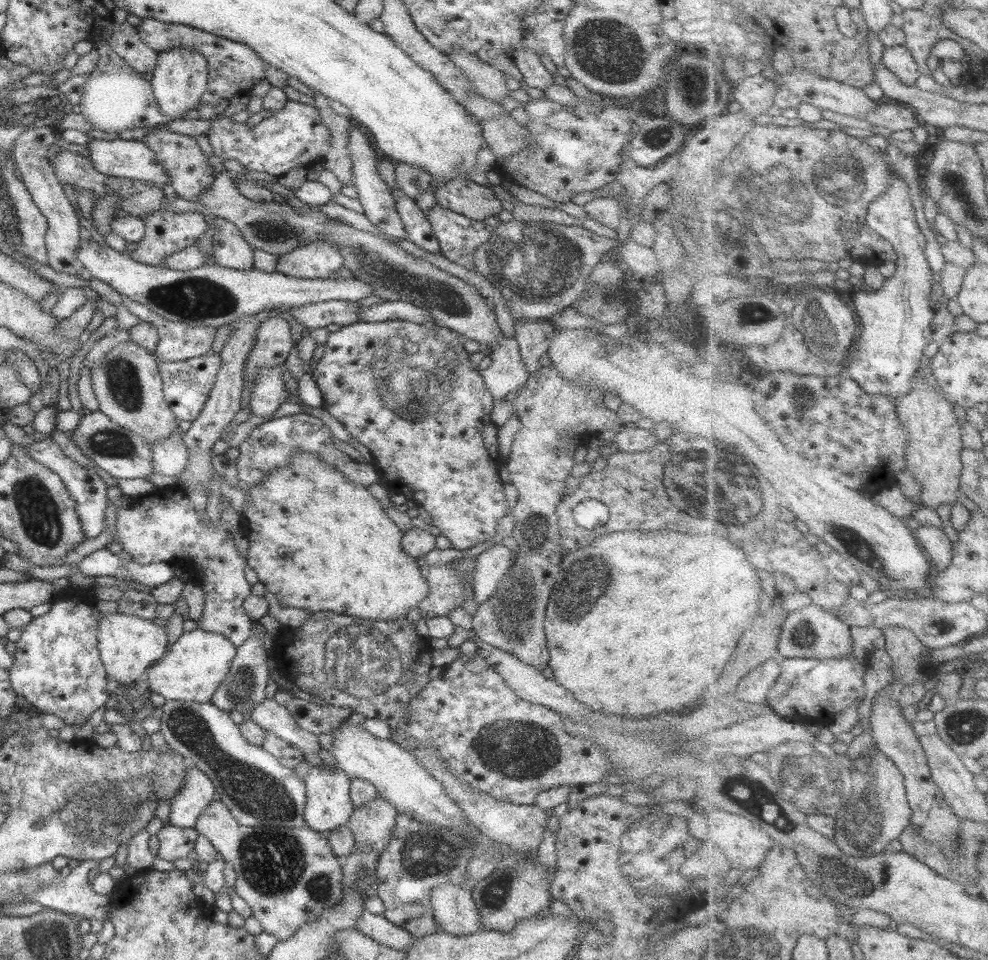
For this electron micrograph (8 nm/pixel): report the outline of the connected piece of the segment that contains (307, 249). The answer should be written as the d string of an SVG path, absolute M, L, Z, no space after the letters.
M314 241L280 256L276 272L286 276L325 279L338 272L343 263L338 247L331 245L330 241Z

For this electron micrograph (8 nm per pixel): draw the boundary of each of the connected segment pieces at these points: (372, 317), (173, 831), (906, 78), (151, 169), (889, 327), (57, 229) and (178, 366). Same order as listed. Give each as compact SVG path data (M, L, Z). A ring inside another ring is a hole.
M383 301L377 305L363 307L359 312L359 320L362 322L386 322L394 320L410 320L416 324L424 324L429 320L435 320L430 309L411 306L402 301Z
M165 824L157 833L160 840L160 849L156 858L174 862L177 859L186 859L188 854L195 851L199 832L192 828L182 828Z
M906 45L886 47L882 59L908 86L914 86L921 79L921 69L912 50Z
M90 138L87 143L87 149L94 169L102 172L105 176L141 180L161 189L164 183L169 182L168 175L164 173L164 169L156 161L156 155L146 146L145 142L120 138L115 140Z
M892 170L890 174L893 176L892 185L885 195L880 196L876 202L871 204L867 223L897 248L899 267L896 274L887 279L884 286L877 291L852 290L851 305L858 315L861 328L860 336L853 346L850 362L847 363L842 375L856 380L870 396L890 396L890 400L897 405L902 402L902 398L906 398L913 391L916 372L926 357L926 348L935 340L933 324L937 311L932 308L932 290L938 288L939 285L934 279L934 271L927 257L927 248L930 243L926 241L926 234L922 232L922 228L918 224L910 186L900 174Z
M53 126L28 129L18 136L12 153L26 190L32 195L39 211L47 220L45 247L47 248L48 264L58 272L78 276L77 272L84 269L83 264L75 257L75 250L81 241L79 237L81 226L78 221L79 216L66 197L63 184L60 184L59 178L54 174L54 168L50 164L50 155L55 150L55 134L56 131Z
M210 350L198 358L190 358L190 360L182 360L182 362L162 362L160 360L157 364L160 375L163 376L163 392L170 411L174 413L178 422L194 422L204 409L206 400L215 386L216 375L222 367L222 358L218 353Z

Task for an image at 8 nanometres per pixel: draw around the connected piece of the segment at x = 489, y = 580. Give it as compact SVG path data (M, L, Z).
M496 543L477 556L473 570L473 591L477 604L490 598L497 589L498 581L513 564L514 552Z

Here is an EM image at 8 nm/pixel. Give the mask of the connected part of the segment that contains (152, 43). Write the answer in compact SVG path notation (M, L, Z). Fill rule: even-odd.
M143 19L136 27L140 41L158 53L174 47L190 47L201 52L209 63L209 84L200 96L196 110L200 120L210 120L230 106L230 100L242 90L251 89L265 78L264 60L249 46L227 40L182 24L162 23L155 19Z

